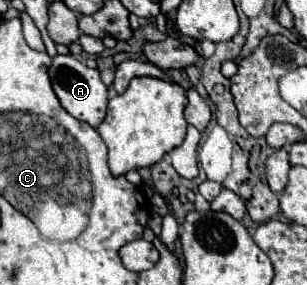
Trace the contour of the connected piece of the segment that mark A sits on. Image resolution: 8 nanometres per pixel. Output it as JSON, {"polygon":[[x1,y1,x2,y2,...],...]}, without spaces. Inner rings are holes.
{"polygon":[[56,55,52,59,52,65,48,69,52,89,56,97,60,99,60,105,76,119,90,123,92,127,98,127,106,115,106,105,108,105,108,89,100,79,98,69,86,67,82,61,78,61,72,55]]}

